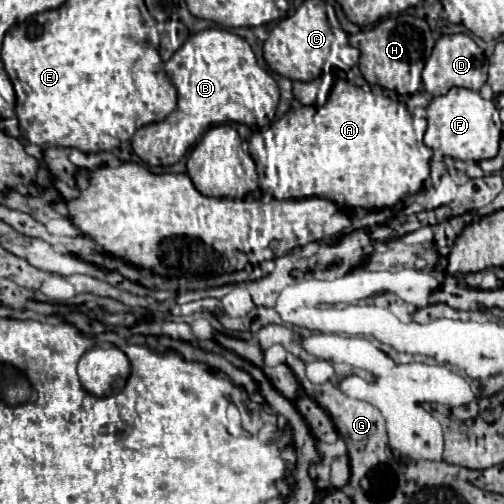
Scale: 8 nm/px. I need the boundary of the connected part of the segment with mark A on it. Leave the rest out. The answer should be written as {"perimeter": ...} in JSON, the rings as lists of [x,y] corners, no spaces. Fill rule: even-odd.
{"perimeter":[[[346,79],[335,81],[324,106],[302,106],[288,110],[266,130],[250,136],[250,154],[255,160],[260,188],[276,200],[290,198],[326,198],[340,208],[392,208],[406,196],[418,194],[430,174],[433,150],[424,146],[420,132],[414,128],[414,116],[404,103],[398,104],[382,93],[374,94],[371,87],[360,87]]]}

